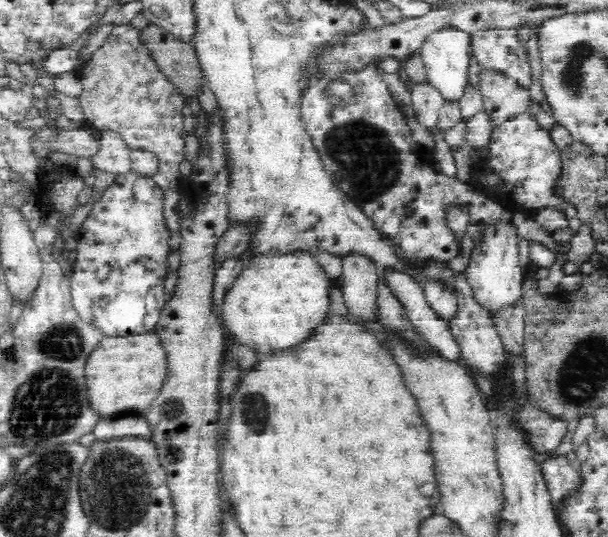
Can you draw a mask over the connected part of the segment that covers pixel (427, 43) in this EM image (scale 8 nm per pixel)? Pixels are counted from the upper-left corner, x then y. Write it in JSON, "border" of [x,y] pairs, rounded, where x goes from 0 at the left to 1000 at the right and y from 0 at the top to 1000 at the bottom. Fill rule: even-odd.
{"border":[[[745,43],[715,50],[701,67],[688,101],[694,106],[706,156],[715,160],[732,186],[755,186],[770,151],[770,115],[776,102],[775,61],[757,56]]]}

